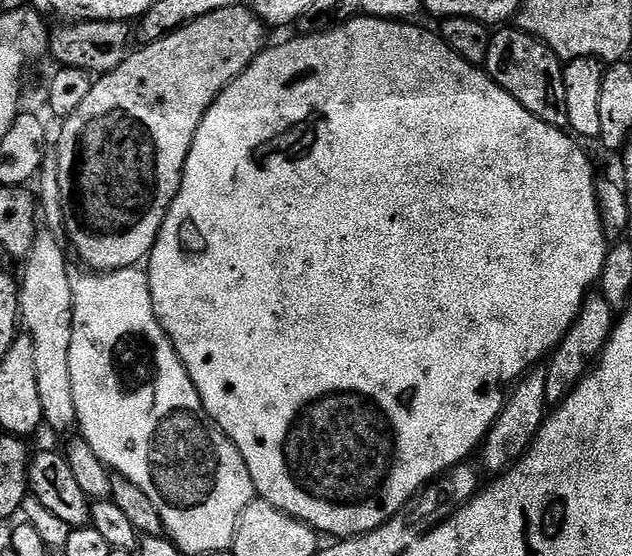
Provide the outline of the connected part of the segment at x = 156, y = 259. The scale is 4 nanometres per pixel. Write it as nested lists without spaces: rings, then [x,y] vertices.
[[[357,16],[321,34],[295,36],[296,38],[281,46],[269,45],[261,50],[259,56],[216,97],[214,104],[206,112],[184,165],[180,190],[174,204],[170,204],[170,212],[146,262],[152,312],[160,319],[160,327],[174,344],[190,380],[194,380],[194,388],[198,388],[198,396],[206,412],[212,417],[212,423],[231,440],[234,448],[238,448],[257,495],[274,508],[311,526],[321,535],[329,534],[329,539],[332,540],[356,538],[360,534],[374,532],[374,528],[382,528],[386,520],[393,518],[429,482],[448,470],[453,470],[461,462],[469,461],[479,451],[494,420],[502,412],[506,391],[533,369],[539,363],[536,362],[539,358],[547,359],[566,336],[568,329],[576,322],[584,299],[599,283],[608,255],[609,243],[604,236],[604,222],[600,218],[600,205],[596,199],[598,178],[597,175],[592,175],[592,162],[588,159],[587,152],[580,147],[583,145],[567,129],[546,124],[538,120],[538,116],[526,112],[526,108],[522,108],[522,104],[518,104],[518,100],[514,100],[510,92],[493,82],[481,67],[471,66],[466,60],[462,60],[458,52],[454,52],[441,40],[439,33],[432,31],[431,34],[420,26],[411,26],[412,24],[408,20]]]

